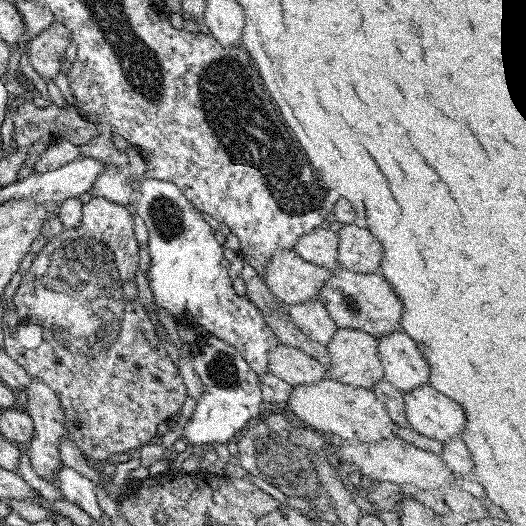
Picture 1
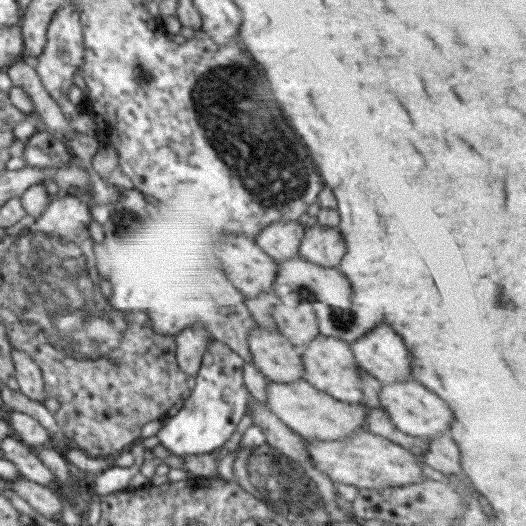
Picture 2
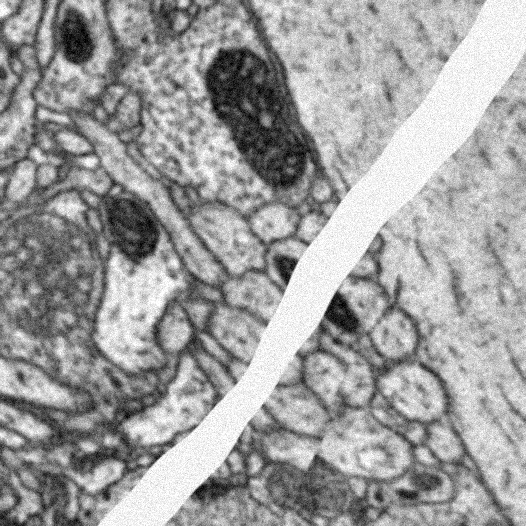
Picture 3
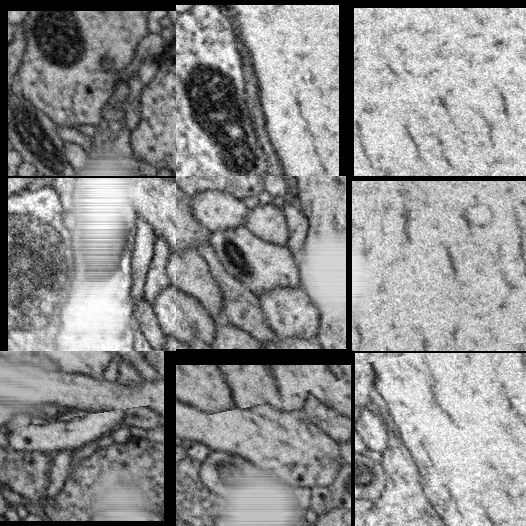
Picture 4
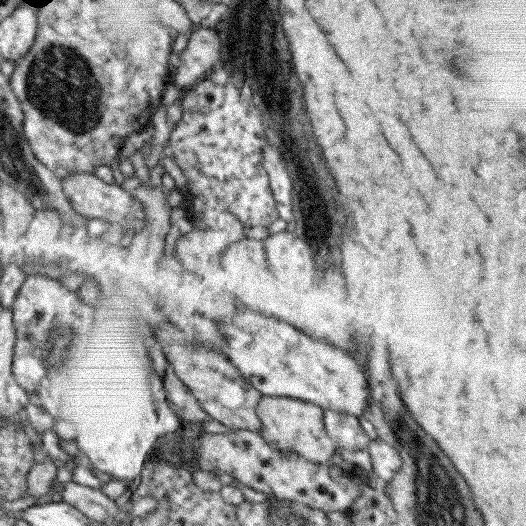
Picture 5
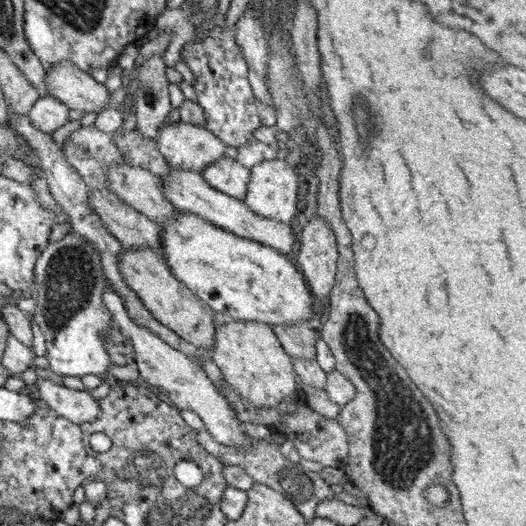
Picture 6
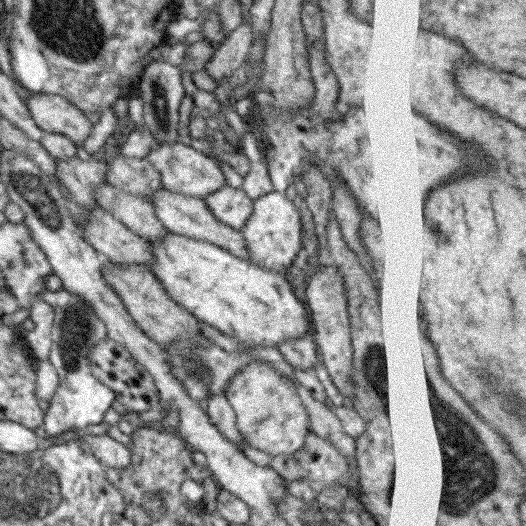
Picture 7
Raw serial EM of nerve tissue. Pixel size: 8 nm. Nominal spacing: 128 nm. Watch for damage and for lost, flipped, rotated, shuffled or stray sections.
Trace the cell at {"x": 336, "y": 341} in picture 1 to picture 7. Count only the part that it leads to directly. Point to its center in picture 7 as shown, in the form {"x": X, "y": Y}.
{"x": 267, "y": 412}

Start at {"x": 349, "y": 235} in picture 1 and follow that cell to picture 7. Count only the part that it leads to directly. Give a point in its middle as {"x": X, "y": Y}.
{"x": 272, "y": 237}

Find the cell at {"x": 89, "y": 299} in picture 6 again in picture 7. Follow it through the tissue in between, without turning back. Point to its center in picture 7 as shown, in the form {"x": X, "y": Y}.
{"x": 80, "y": 400}

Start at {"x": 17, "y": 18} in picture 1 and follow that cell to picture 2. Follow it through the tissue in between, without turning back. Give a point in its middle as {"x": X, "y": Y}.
{"x": 0, "y": 11}

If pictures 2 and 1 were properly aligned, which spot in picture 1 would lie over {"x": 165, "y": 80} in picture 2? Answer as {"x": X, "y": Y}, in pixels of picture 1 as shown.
{"x": 167, "y": 66}

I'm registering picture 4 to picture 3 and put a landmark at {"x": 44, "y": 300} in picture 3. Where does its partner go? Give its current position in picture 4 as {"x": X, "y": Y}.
{"x": 29, "y": 302}

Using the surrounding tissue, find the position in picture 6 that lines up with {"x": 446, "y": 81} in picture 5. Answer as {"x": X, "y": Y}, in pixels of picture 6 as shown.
{"x": 445, "y": 19}

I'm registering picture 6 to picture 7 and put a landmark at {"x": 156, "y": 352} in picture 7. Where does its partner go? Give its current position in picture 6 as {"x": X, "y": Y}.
{"x": 139, "y": 314}

